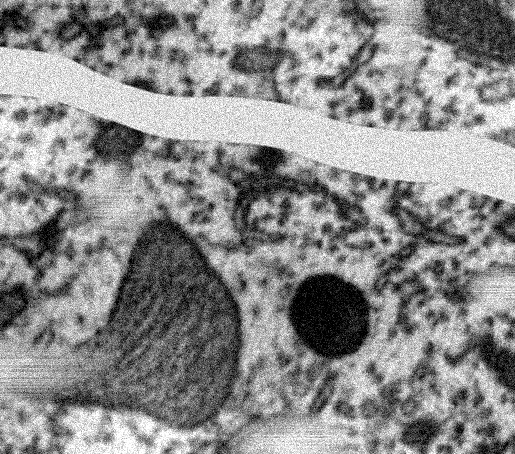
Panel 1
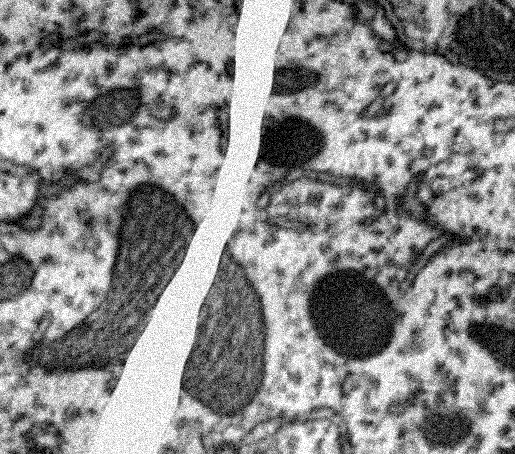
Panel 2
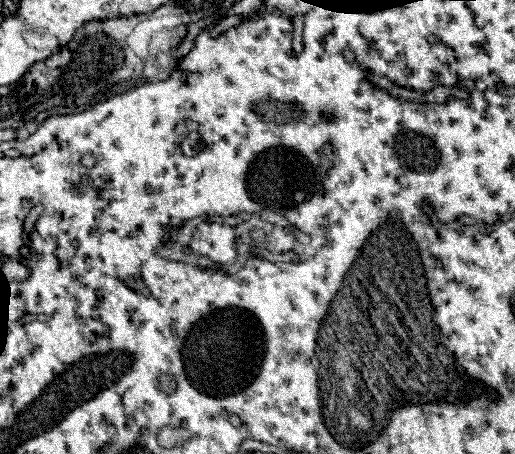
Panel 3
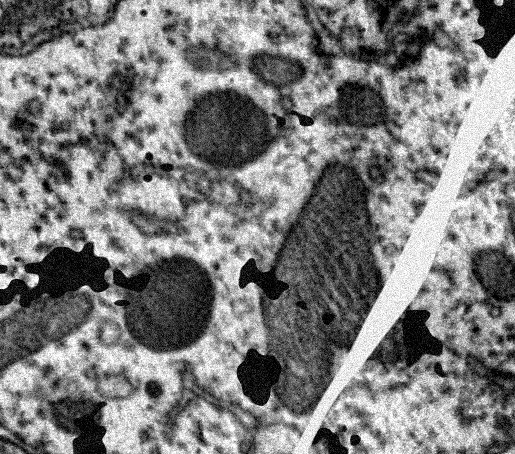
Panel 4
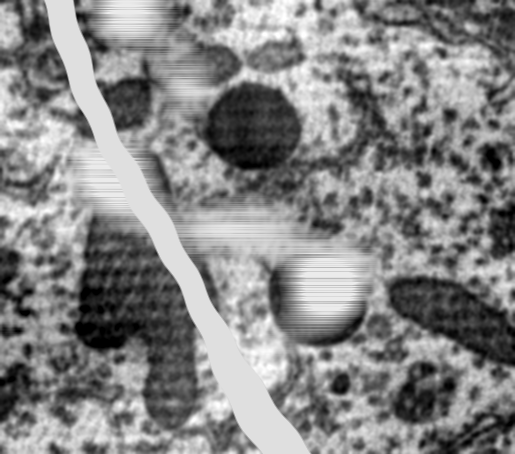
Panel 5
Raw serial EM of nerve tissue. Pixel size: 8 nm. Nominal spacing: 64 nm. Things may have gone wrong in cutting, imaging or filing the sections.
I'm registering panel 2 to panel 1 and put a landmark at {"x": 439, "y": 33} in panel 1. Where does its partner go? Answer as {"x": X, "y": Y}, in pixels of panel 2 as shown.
{"x": 462, "y": 67}

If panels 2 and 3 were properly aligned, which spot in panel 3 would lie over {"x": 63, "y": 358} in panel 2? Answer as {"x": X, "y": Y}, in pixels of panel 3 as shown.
{"x": 480, "y": 402}

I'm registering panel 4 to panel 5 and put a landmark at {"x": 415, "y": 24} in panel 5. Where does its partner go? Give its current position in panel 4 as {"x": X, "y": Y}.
{"x": 54, "y": 31}

